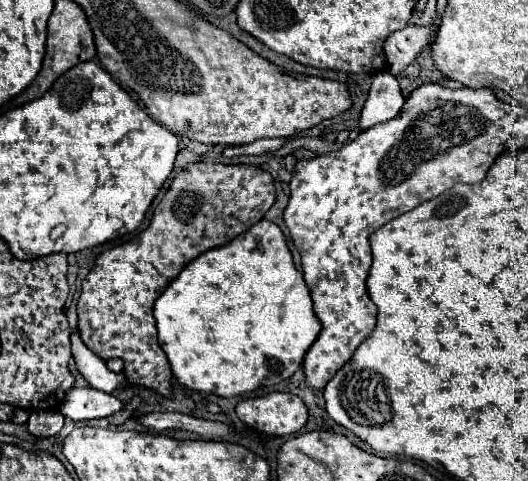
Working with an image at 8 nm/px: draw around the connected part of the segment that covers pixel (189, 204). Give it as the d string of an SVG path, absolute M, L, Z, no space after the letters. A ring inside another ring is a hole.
M212 162L188 164L180 174L176 174L162 202L154 208L156 212L150 220L150 226L144 232L140 232L132 242L114 246L112 250L106 250L96 258L94 268L90 270L90 274L82 284L82 294L78 300L78 328L82 342L102 360L122 358L124 374L130 384L154 388L160 394L168 396L172 372L168 366L168 358L156 338L156 324L152 316L154 300L164 292L168 282L174 280L190 260L246 232L252 224L264 218L266 210L274 204L274 200L276 200L276 188L272 174L262 170L260 166L212 164Z

